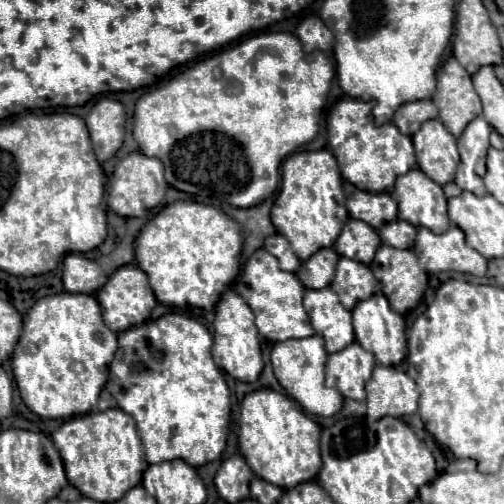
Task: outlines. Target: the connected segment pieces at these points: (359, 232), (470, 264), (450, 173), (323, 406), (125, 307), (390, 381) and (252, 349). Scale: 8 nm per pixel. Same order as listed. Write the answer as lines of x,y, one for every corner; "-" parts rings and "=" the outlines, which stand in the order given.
351,218
343,226
333,248
337,250
339,256
353,258
363,264
371,264
379,246
381,246
381,240
377,232
371,226
365,226
365,222
357,222
355,218
=
451,226
445,234
433,234
429,228
419,228
413,252
427,274
455,270
485,276
487,272
487,260
465,244
465,234
461,234
461,228
457,226
=
439,120
425,122
413,136
419,168
437,184
453,182
459,164
455,136
=
319,334
301,340
277,342
271,350
271,364
275,378
285,388
285,392
303,406
305,412
315,416
333,416
343,408
341,392
325,388
325,362
327,352
323,346
323,338
=
127,264
127,266
121,266
119,270
115,270
109,276
107,284
97,292
97,302
101,304
105,324
113,332
123,332
131,326
139,326
143,322
147,322
153,306
157,304
157,300
153,298
153,292
149,290
145,274
141,274
141,270
135,264
=
375,366
365,390
366,418
369,421
381,420
385,416
399,418
417,412
417,386
401,368
=
227,290
221,298
221,302
215,308
215,344
213,344
213,360
215,364
225,370
229,376
241,382
255,382
263,370
263,358
261,358
261,346
259,346
259,334
255,326
253,312
249,310
247,302
233,290

